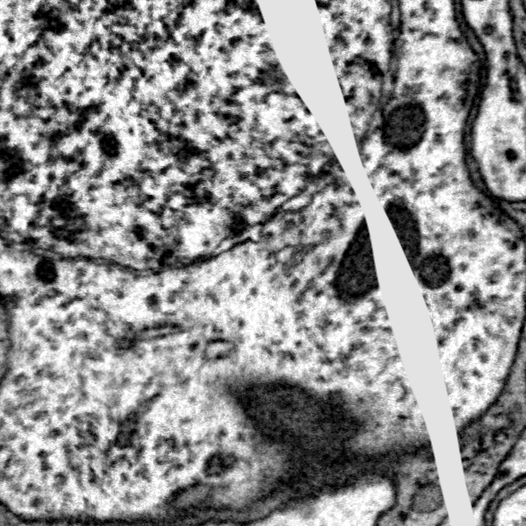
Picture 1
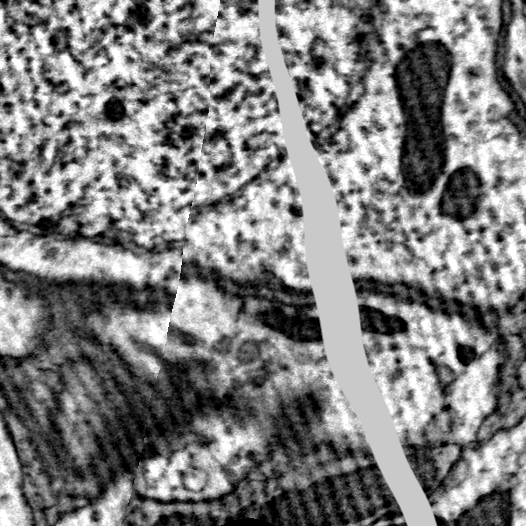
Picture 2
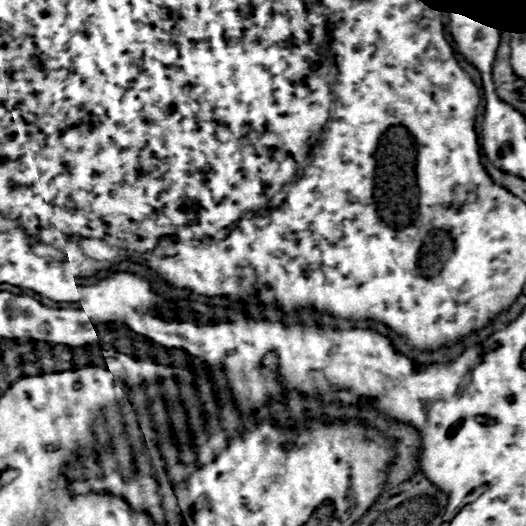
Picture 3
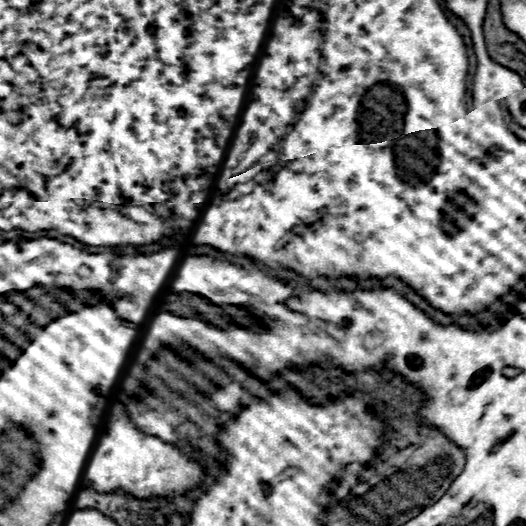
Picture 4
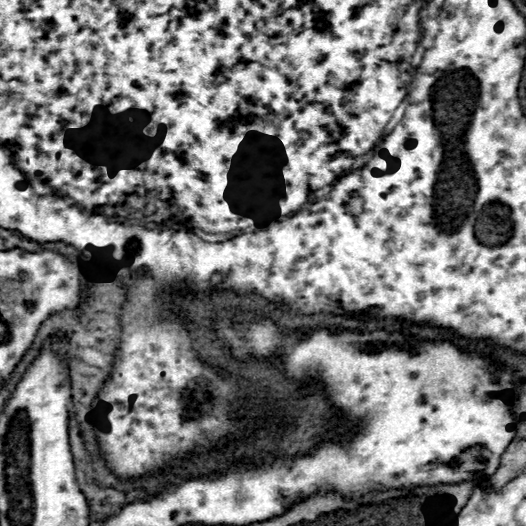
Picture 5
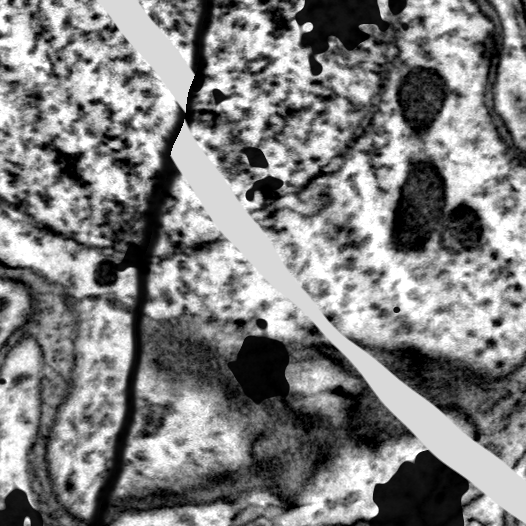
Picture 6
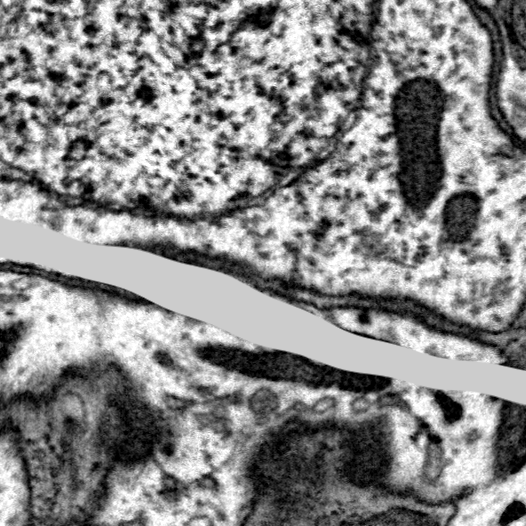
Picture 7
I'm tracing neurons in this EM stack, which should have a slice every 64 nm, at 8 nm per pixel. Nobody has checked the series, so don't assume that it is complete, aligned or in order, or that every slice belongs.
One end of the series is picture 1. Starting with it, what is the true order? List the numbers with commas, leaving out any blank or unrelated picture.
1, 6, 5, 2, 7, 4, 3

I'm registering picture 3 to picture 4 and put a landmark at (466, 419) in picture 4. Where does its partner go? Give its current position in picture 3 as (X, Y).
(441, 469)

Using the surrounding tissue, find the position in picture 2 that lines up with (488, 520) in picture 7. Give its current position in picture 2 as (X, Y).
(505, 453)

